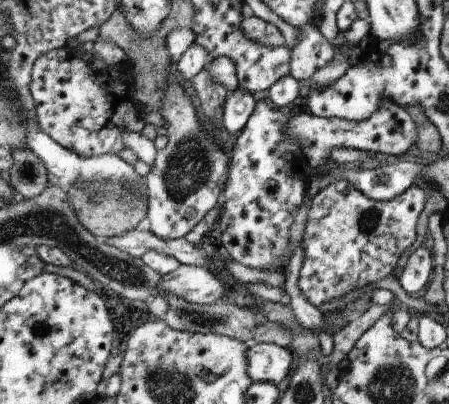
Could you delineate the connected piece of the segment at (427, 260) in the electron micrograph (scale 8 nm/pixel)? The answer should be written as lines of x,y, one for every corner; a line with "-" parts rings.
424,242
408,256
397,278
402,290
409,296
419,291
430,280
433,268
429,242

